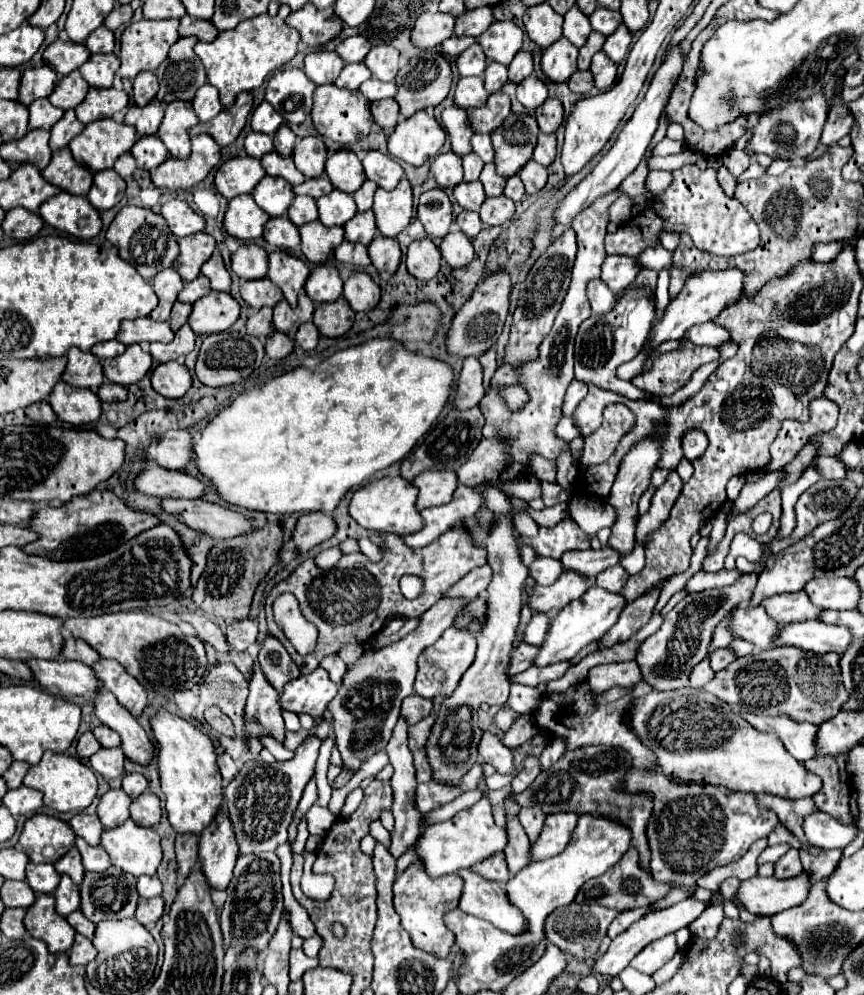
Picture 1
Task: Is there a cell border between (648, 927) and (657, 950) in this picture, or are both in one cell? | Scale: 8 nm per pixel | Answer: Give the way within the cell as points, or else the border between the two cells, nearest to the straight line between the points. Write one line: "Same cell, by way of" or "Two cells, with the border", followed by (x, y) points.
Two cells, with the border (630, 966), (632, 959), (652, 941), (662, 939), (662, 937), (669, 934), (675, 934)

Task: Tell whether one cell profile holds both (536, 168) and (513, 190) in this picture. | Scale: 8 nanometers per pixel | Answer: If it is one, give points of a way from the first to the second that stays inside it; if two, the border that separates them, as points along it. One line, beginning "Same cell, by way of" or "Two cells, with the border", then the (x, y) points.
Two cells, with the border (518, 174), (520, 176), (520, 179), (524, 182), (526, 194)

